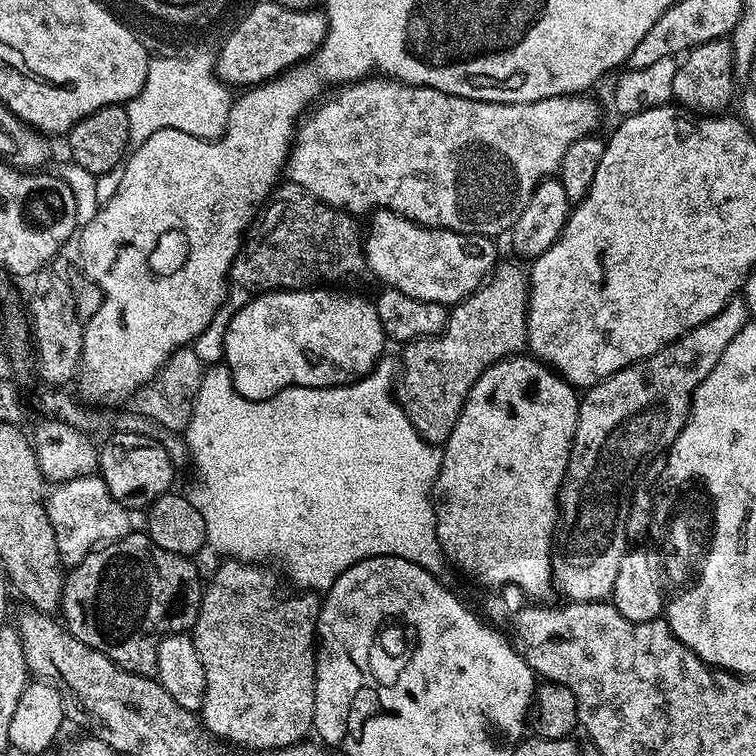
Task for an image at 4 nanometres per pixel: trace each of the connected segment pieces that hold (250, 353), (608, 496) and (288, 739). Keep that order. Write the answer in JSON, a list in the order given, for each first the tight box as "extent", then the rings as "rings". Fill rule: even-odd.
[{"extent":[223,286,386,400],"rings":[[[328,286],[297,288],[295,292],[273,290],[253,295],[246,306],[236,310],[226,330],[223,363],[240,396],[268,400],[284,388],[338,388],[361,380],[380,363],[386,337],[375,303],[336,291],[340,290]]]},{"extent":[552,294,749,602],"rings":[[[737,294],[722,311],[714,314],[714,318],[702,322],[702,326],[690,330],[673,344],[664,345],[650,358],[615,372],[603,384],[595,384],[583,393],[568,469],[564,471],[564,480],[560,484],[558,527],[554,533],[555,547],[552,549],[552,583],[557,593],[568,596],[564,598],[572,602],[604,602],[611,597],[618,566],[630,544],[624,534],[628,506],[638,481],[643,477],[640,475],[644,467],[659,456],[661,459],[672,447],[688,421],[696,388],[706,378],[706,374],[714,370],[714,362],[722,358],[722,350],[730,346],[734,334],[738,334],[738,330],[749,323],[747,302],[743,295]]]},{"extent":[194,559,321,753],"rings":[[[225,559],[224,565],[212,576],[212,581],[207,581],[204,588],[204,597],[200,599],[200,613],[196,619],[194,639],[200,661],[206,674],[206,690],[204,691],[204,706],[202,719],[204,727],[221,742],[232,744],[245,744],[256,752],[271,753],[274,748],[285,748],[291,744],[299,744],[305,739],[307,732],[313,731],[312,719],[314,718],[314,702],[316,701],[316,649],[318,640],[318,625],[320,622],[321,601],[313,593],[304,590],[297,594],[295,591],[287,592],[280,585],[281,577],[271,572],[271,567],[260,562],[245,562],[243,560]]]}]

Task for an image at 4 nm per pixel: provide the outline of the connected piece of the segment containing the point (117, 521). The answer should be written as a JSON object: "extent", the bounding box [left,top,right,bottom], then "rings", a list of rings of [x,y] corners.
{"extent":[46,474,134,566],"rings":[[[99,474],[79,476],[57,484],[47,493],[46,507],[48,517],[54,526],[54,534],[60,551],[60,563],[75,566],[91,554],[92,549],[102,544],[121,540],[133,531],[134,524],[129,509],[124,508],[110,494],[106,482]]]}

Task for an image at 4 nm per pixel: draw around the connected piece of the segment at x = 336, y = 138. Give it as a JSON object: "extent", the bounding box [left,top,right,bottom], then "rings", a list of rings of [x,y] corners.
{"extent":[287,78,600,238],"rings":[[[365,78],[337,87],[333,92],[336,93],[325,104],[317,103],[297,127],[292,151],[288,154],[287,179],[289,176],[293,180],[289,181],[313,200],[330,204],[349,214],[371,213],[373,210],[395,212],[396,215],[404,216],[426,228],[447,228],[449,232],[463,232],[469,236],[497,238],[503,232],[504,235],[511,233],[514,222],[518,222],[518,214],[522,214],[522,210],[526,210],[526,202],[530,202],[530,194],[534,194],[543,180],[555,177],[562,166],[562,158],[566,158],[566,150],[570,150],[570,146],[574,146],[578,138],[593,135],[600,124],[600,108],[588,94],[542,98],[538,102],[525,104],[487,104],[481,100],[451,96],[433,88],[422,88],[419,84],[404,84],[391,78]]]}

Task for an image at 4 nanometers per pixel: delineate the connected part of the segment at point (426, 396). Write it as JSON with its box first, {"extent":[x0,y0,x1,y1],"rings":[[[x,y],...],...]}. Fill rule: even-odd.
{"extent":[398,263,530,444],"rings":[[[497,263],[488,279],[449,311],[448,325],[437,336],[403,345],[404,357],[398,360],[402,369],[398,399],[414,430],[418,430],[427,444],[448,443],[474,382],[478,382],[490,365],[525,351],[529,283],[530,276],[525,269],[523,272],[516,264]]]}

